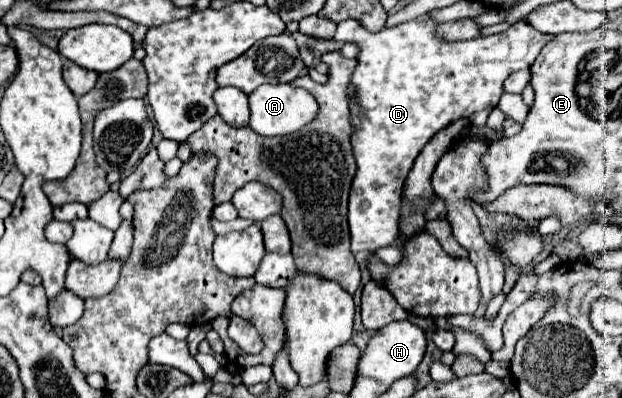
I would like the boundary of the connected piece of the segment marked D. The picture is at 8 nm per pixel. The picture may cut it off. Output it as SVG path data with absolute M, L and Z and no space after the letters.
M416 17L412 21L400 23L396 27L386 27L380 33L370 33L362 23L354 19L346 19L338 23L336 39L352 39L360 45L358 65L352 73L348 97L350 97L350 115L352 115L352 153L358 165L354 175L350 197L348 197L348 225L352 235L352 253L374 253L380 247L400 247L404 243L398 241L398 215L404 179L412 169L414 159L422 151L422 147L448 123L458 121L462 117L470 117L474 111L484 107L496 107L498 97L502 95L502 83L514 71L530 67L542 47L552 39L536 31L532 25L524 21L512 25L504 33L478 37L470 41L438 41L434 35L436 23L428 17Z

